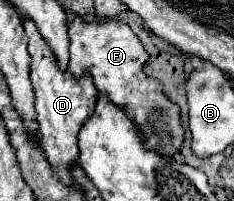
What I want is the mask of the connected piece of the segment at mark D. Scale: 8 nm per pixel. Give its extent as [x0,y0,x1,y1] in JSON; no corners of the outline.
[23,19,97,183]

